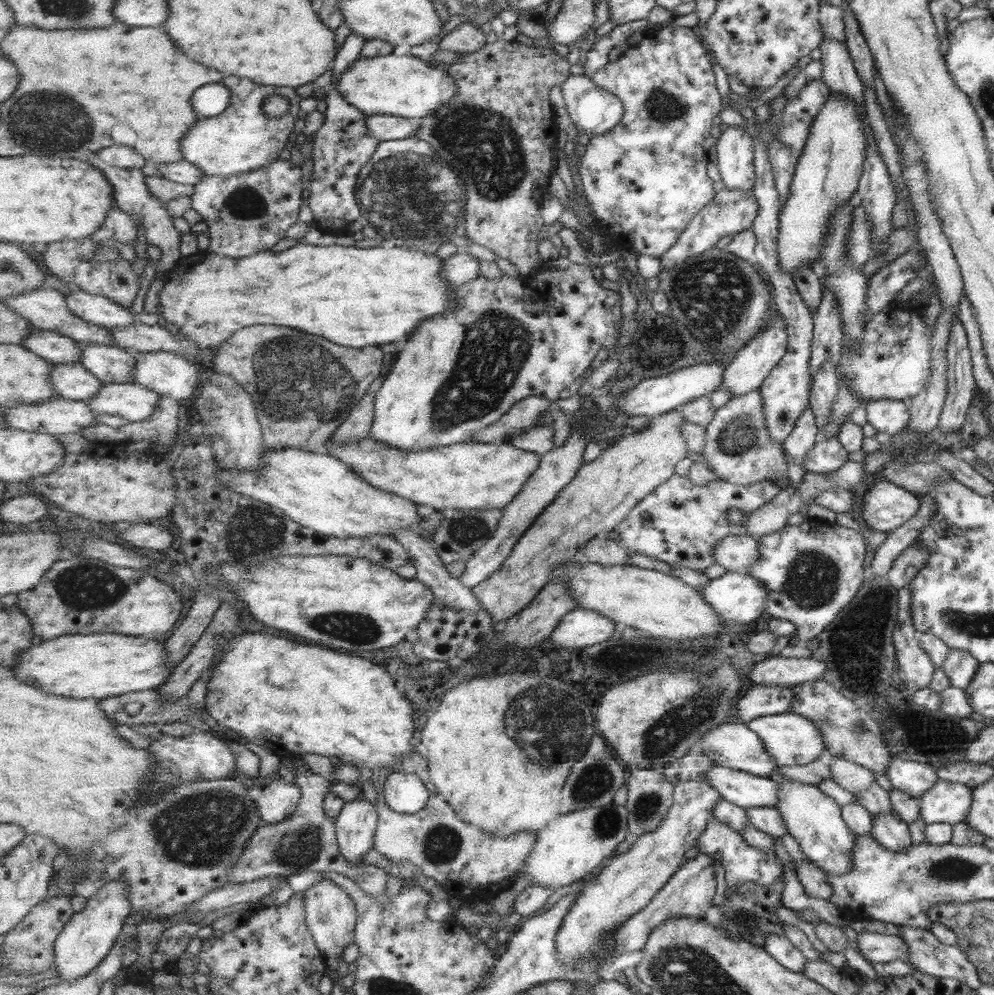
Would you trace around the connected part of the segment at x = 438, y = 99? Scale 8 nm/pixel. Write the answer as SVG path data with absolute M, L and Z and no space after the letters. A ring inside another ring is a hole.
M379 56L361 58L339 80L337 89L349 103L368 115L393 115L407 118L425 118L437 114L443 106L459 94L459 85L447 71L430 66L429 62L411 56Z

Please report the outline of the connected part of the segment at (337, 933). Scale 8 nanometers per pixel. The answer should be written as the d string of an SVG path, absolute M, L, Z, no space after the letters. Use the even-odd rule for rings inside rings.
M329 877L319 879L304 894L307 924L317 943L319 955L326 958L331 974L336 971L341 961L343 961L345 948L349 944L355 943L355 931L359 922L356 902L343 887L339 887Z

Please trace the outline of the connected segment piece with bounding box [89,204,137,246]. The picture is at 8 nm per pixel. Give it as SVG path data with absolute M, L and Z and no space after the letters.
M115 204L107 216L107 222L103 224L101 231L90 234L91 240L99 242L105 239L112 239L129 245L136 244L136 223L128 214L123 212Z

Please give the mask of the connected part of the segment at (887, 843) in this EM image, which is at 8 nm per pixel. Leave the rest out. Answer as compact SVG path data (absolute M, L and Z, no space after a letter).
M875 814L869 835L887 850L905 852L912 844L907 825L897 815Z

